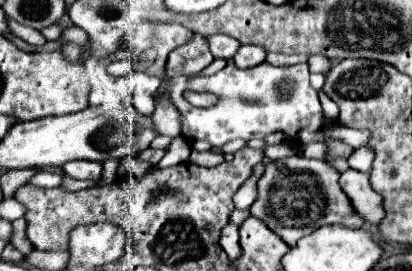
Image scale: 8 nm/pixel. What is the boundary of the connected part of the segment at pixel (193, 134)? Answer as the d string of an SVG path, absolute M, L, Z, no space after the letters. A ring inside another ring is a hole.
M232 61L218 71L216 75L204 77L204 75L194 75L194 77L172 77L168 85L162 85L168 93L172 103L180 109L182 113L182 137L188 141L198 141L206 139L210 141L216 149L222 147L224 143L232 139L264 139L270 133L284 133L286 139L290 139L296 145L308 145L308 143L324 143L328 157L326 161L332 161L336 157L348 159L354 149L340 141L326 137L326 129L340 127L342 123L338 119L326 119L322 113L322 105L318 99L318 91L310 85L308 79L308 63L298 63L298 65L284 65L276 67L270 63L260 63L250 69L238 69ZM186 91L198 91L198 93L214 93L218 97L218 103L208 109L200 109L190 105L184 99Z

